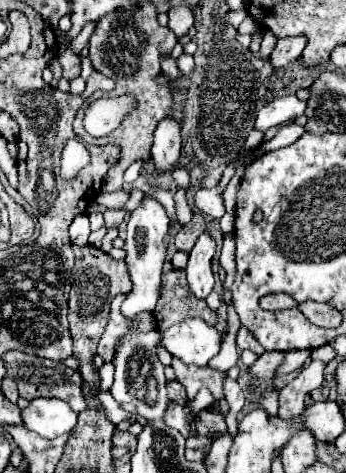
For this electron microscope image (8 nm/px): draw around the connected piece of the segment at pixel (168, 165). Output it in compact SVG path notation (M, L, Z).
M163 118L155 130L155 142L151 148L151 158L155 162L157 172L171 170L181 154L181 126L179 122L171 118Z

